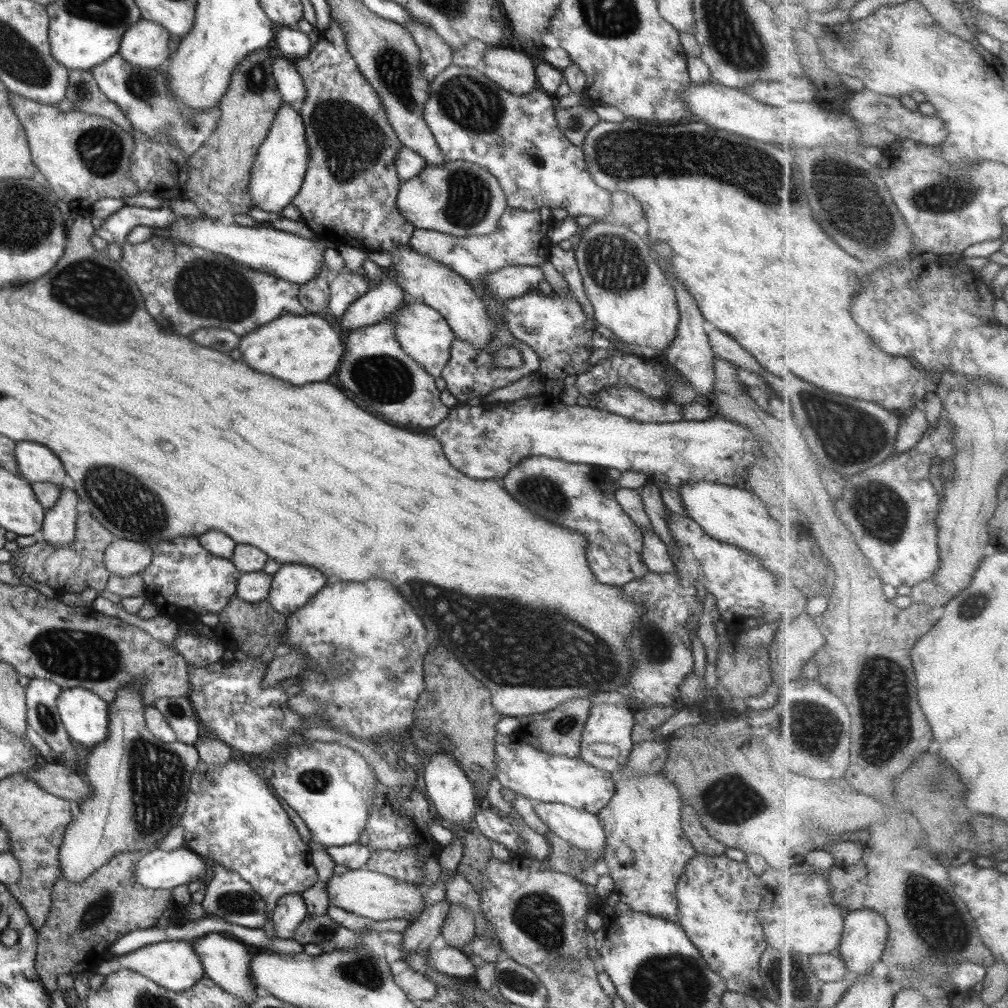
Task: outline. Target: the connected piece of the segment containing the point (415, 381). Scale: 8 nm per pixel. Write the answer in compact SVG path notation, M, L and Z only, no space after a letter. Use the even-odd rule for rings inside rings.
M392 319L353 330L346 338L344 356L336 374L344 390L364 400L368 412L394 422L396 426L409 424L418 428L433 428L442 422L450 409L440 401L441 392L434 385L434 377L422 369L396 342Z

